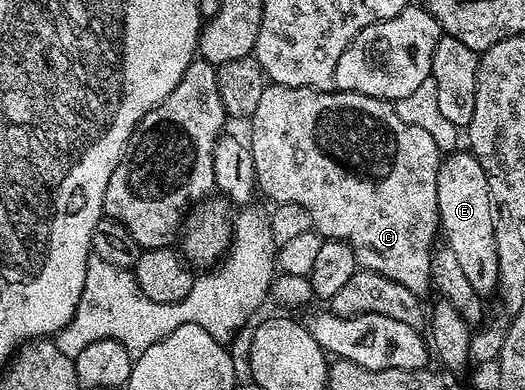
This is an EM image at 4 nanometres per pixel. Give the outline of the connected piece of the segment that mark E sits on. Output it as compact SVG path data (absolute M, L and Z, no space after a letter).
M452 151L441 160L440 170L438 171L438 213L440 215L440 233L443 240L450 247L450 251L454 251L454 256L458 258L458 263L462 266L462 272L466 275L466 279L470 279L470 287L474 287L477 293L487 295L487 293L495 294L500 283L500 272L498 271L498 247L496 246L496 215L490 195L490 183L486 179L486 171L482 171L482 163L478 163L478 159L470 151Z

